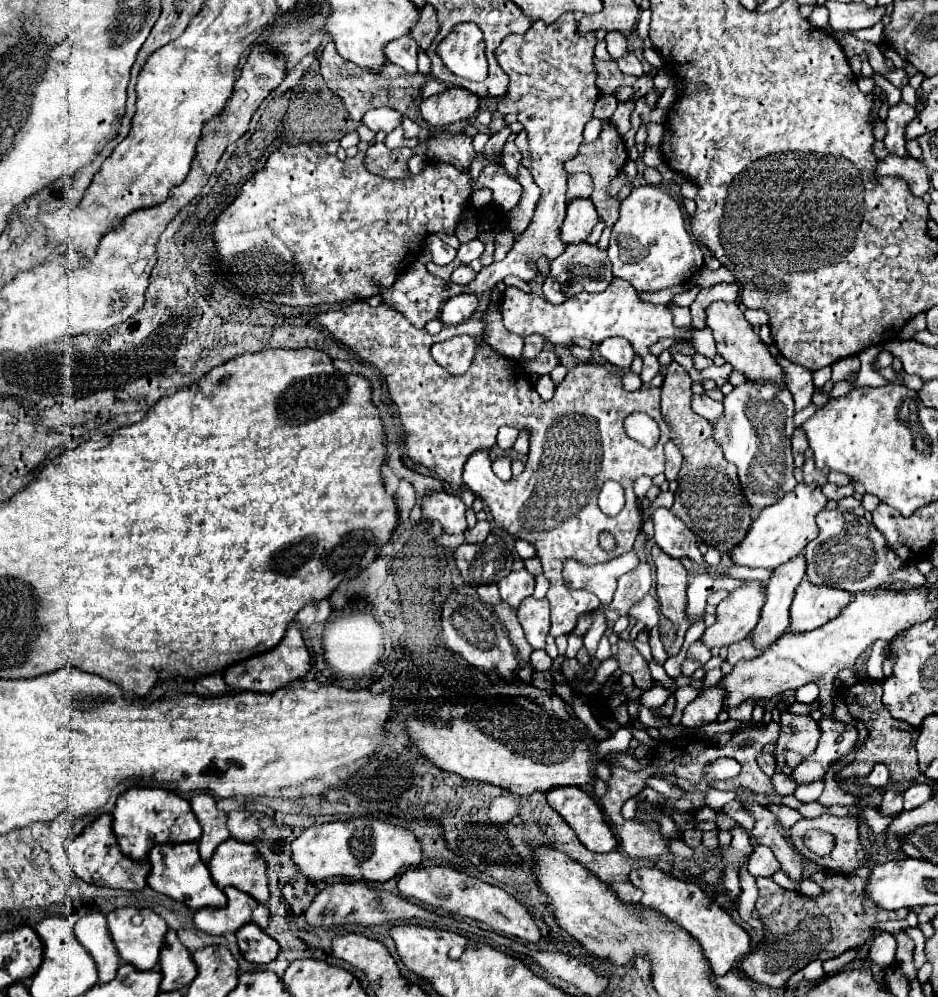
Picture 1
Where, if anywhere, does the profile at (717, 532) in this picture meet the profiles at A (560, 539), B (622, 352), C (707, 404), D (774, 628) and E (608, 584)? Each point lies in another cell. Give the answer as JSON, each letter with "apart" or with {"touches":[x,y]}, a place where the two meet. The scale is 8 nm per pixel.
{"A":{"touches":[663,417]},"B":"apart","C":{"touches":[696,412]},"D":"apart","E":"apart"}

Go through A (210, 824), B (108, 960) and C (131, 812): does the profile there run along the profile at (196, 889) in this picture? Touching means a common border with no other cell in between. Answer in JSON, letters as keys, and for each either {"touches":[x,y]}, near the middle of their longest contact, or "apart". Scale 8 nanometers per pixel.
{"A":{"touches":[199,854]},"B":"apart","C":{"touches":[169,842]}}

